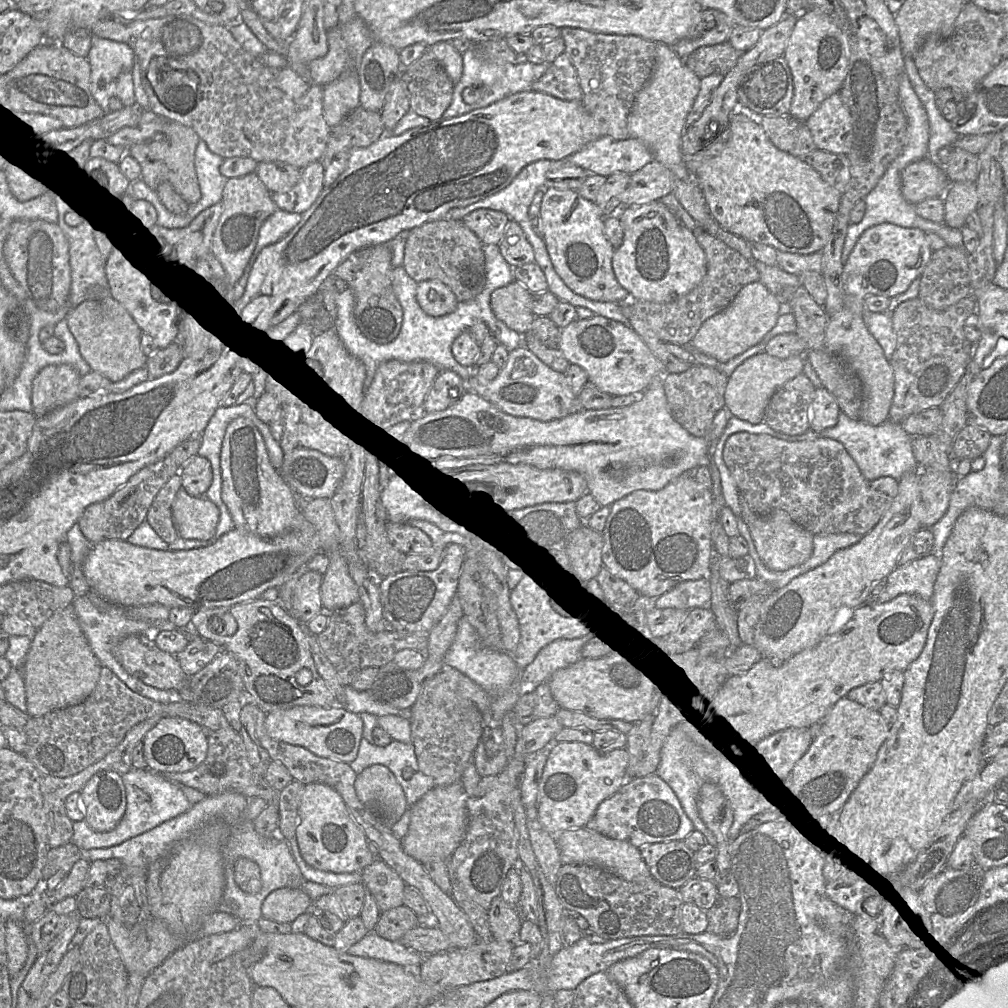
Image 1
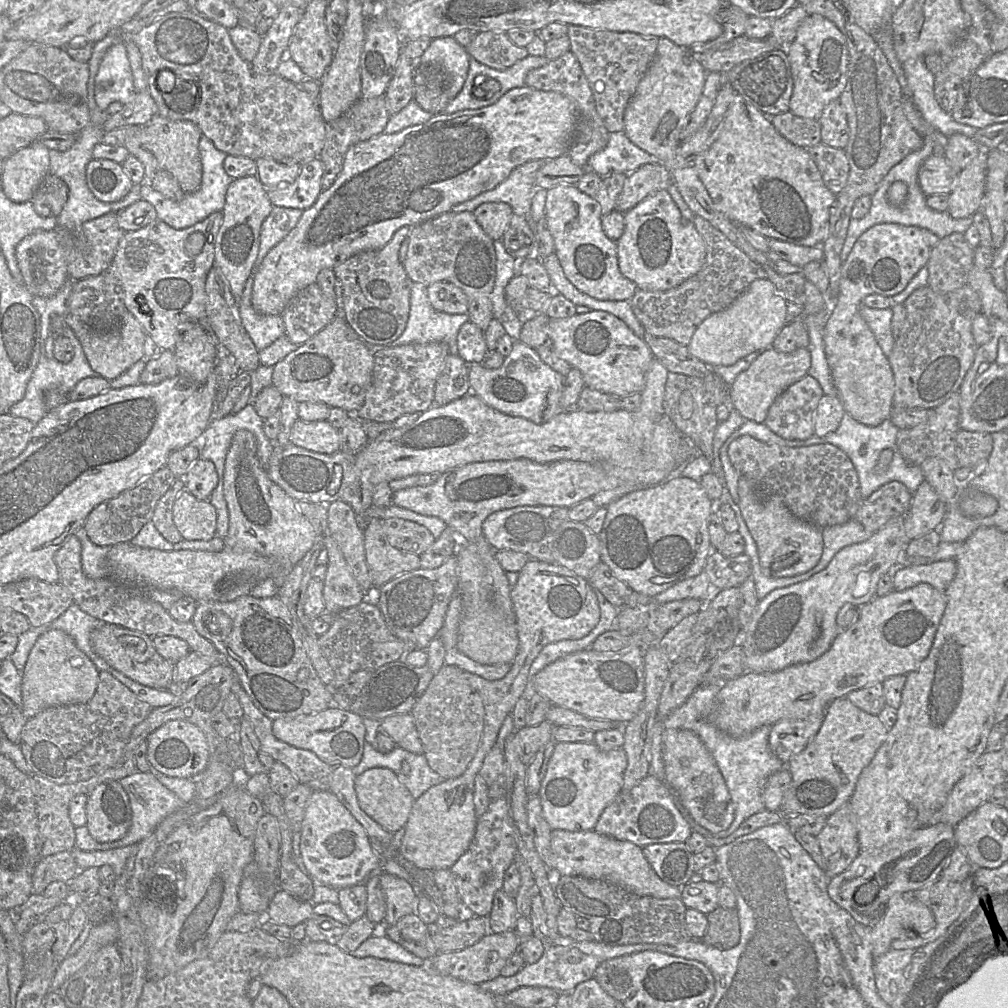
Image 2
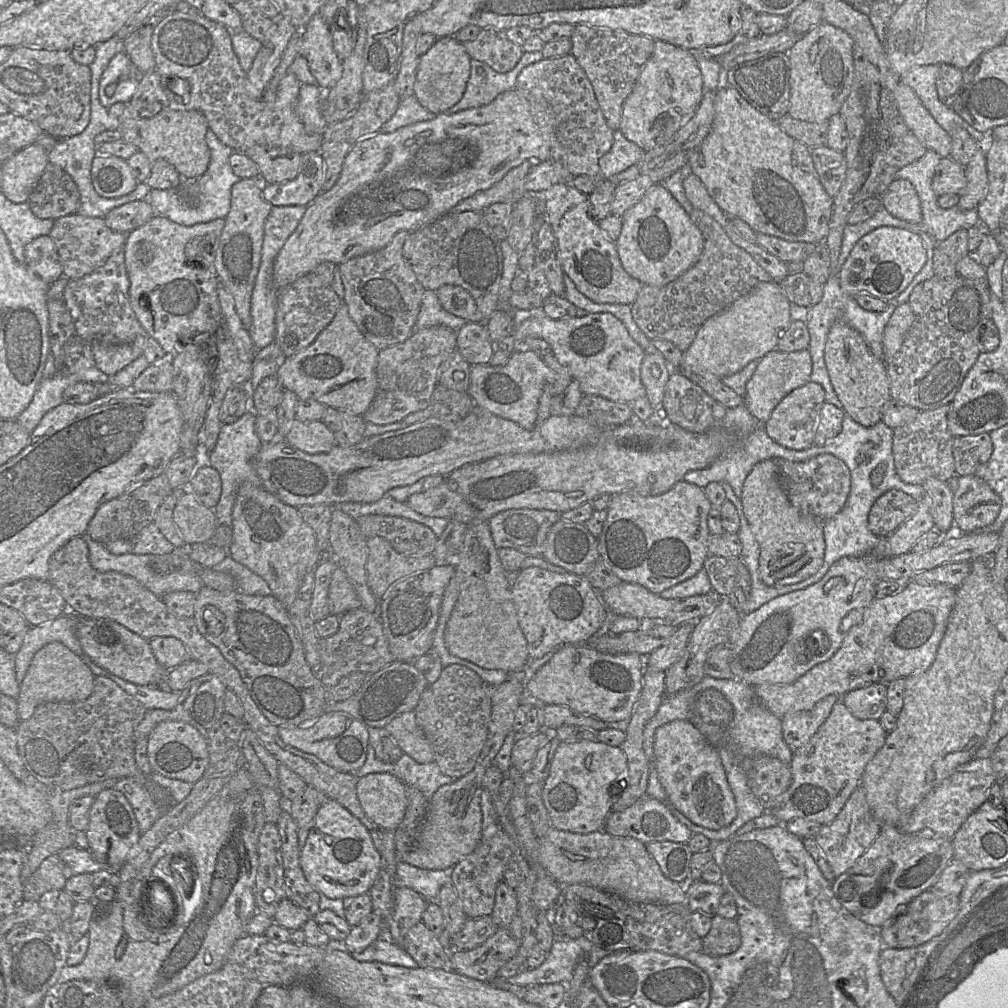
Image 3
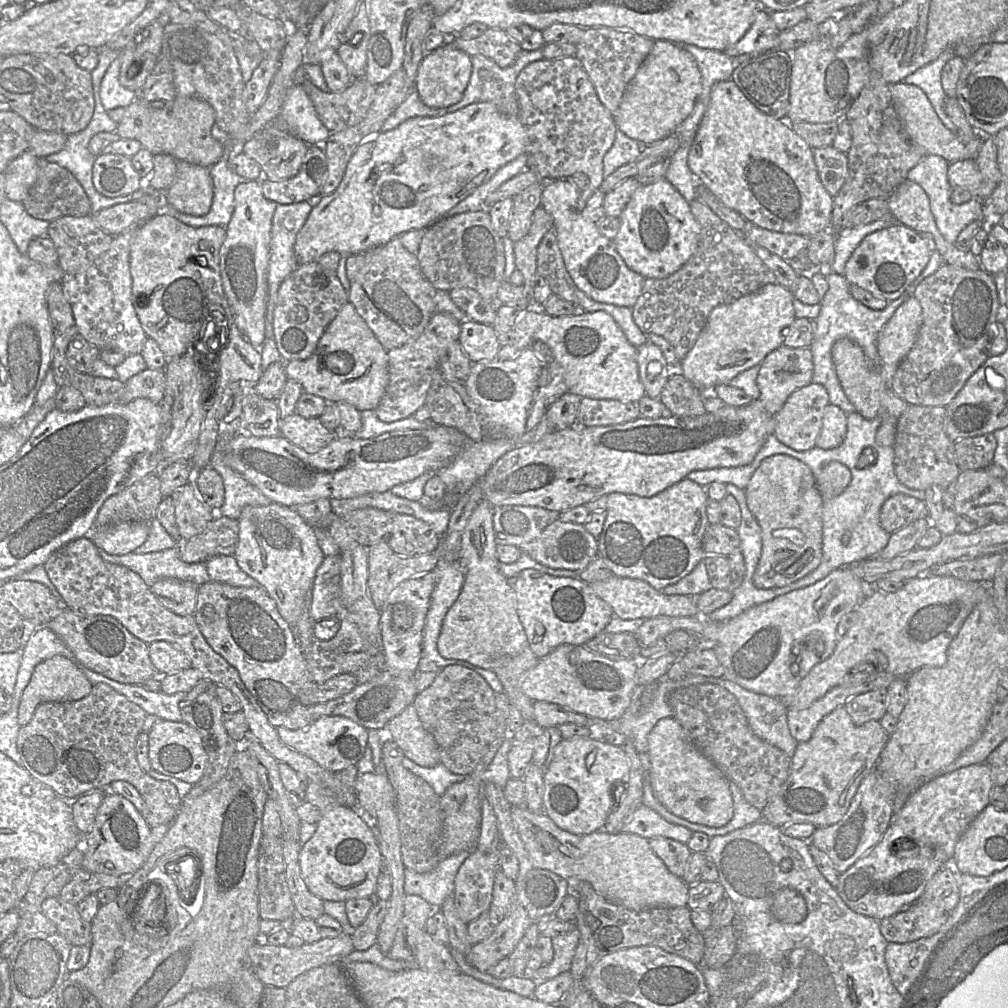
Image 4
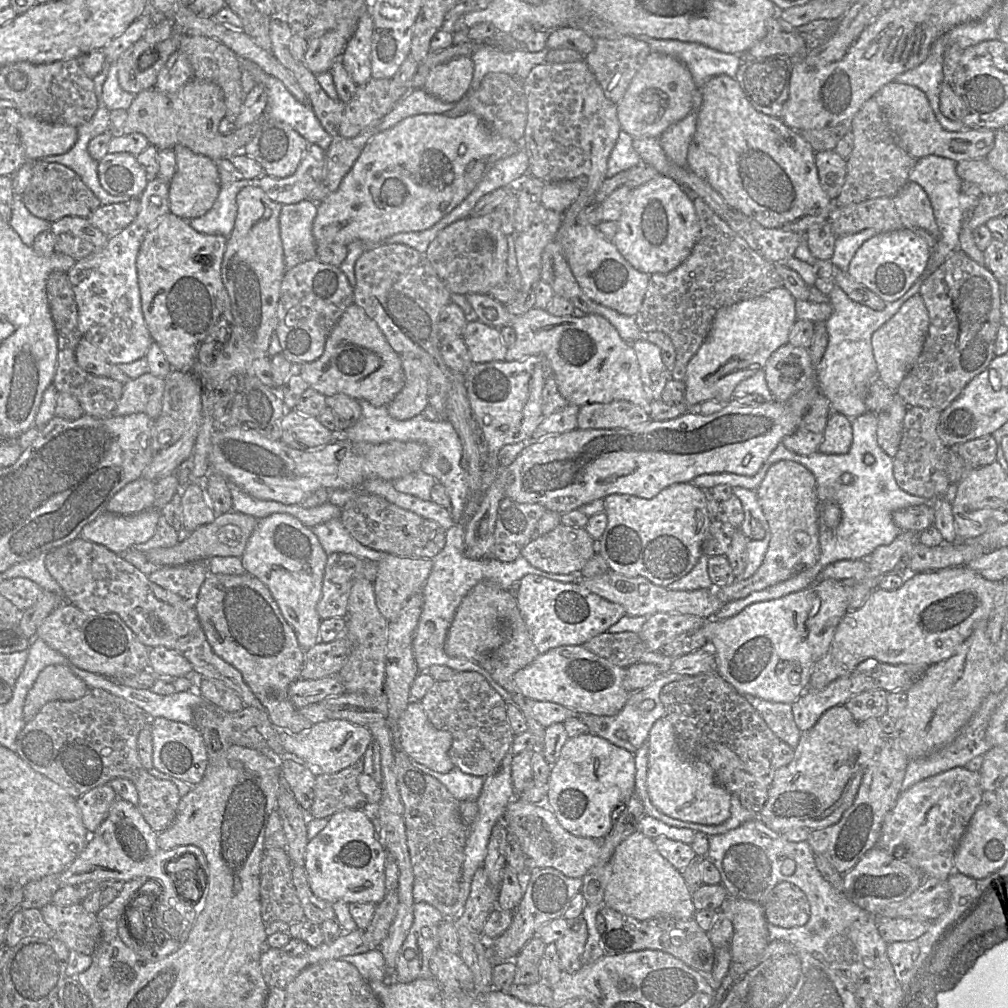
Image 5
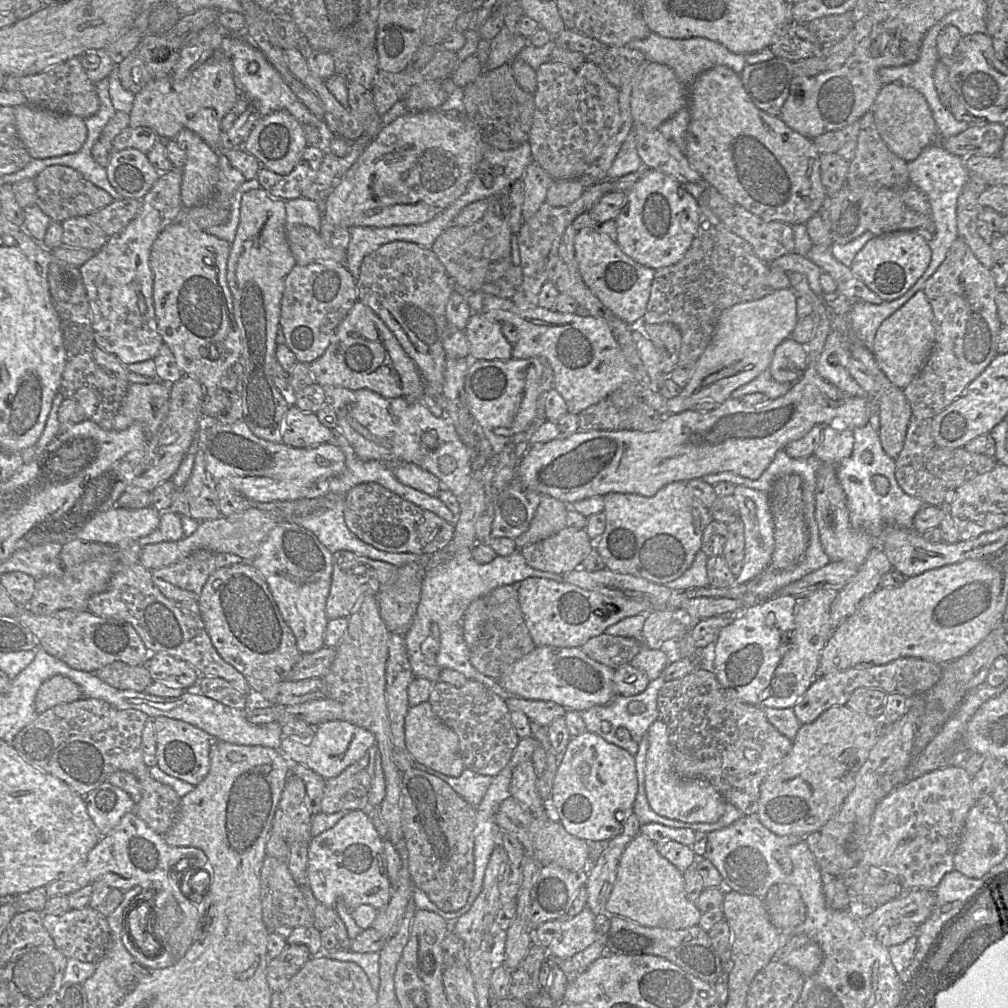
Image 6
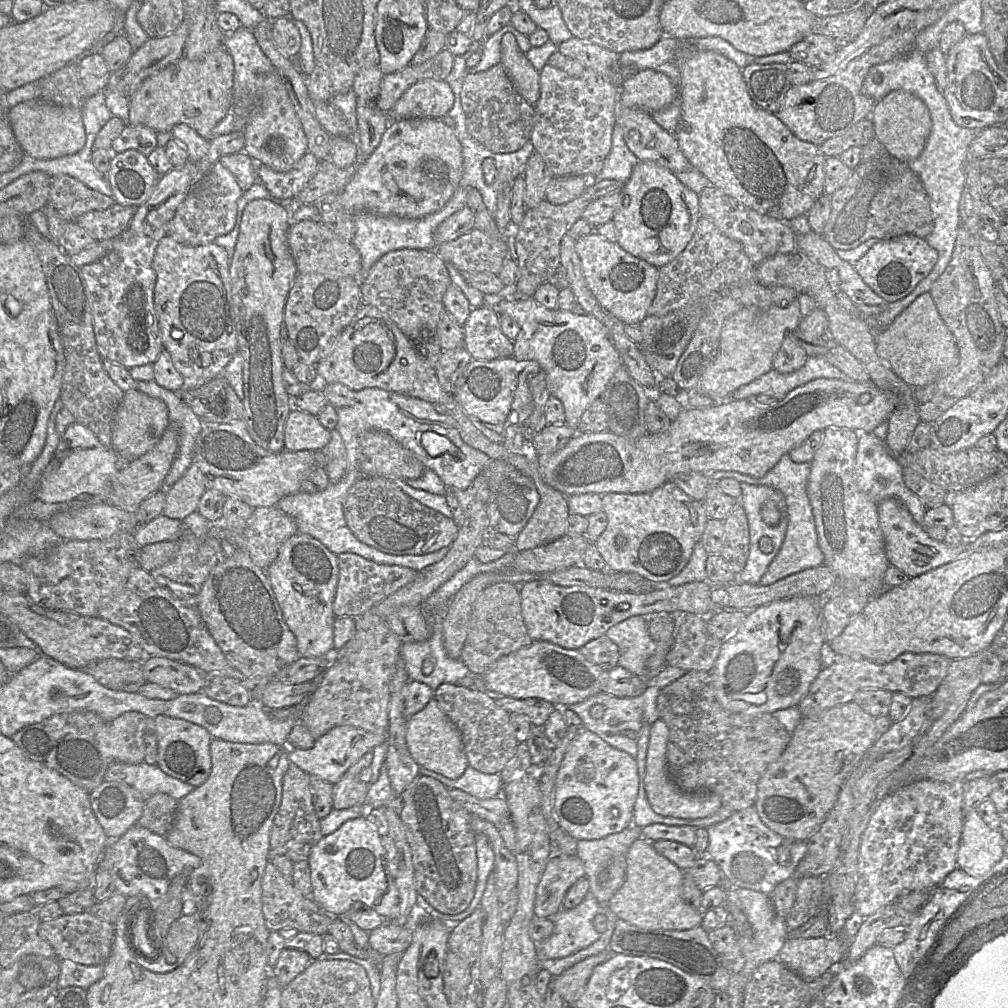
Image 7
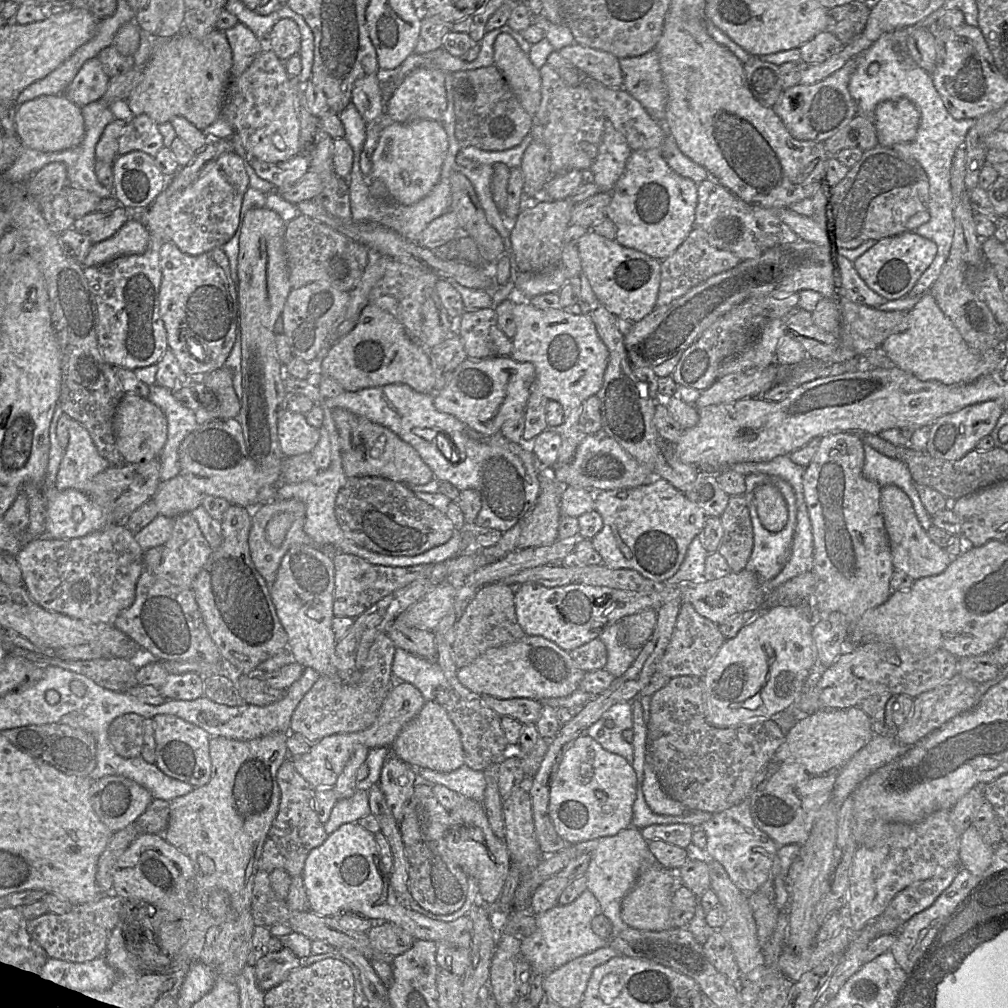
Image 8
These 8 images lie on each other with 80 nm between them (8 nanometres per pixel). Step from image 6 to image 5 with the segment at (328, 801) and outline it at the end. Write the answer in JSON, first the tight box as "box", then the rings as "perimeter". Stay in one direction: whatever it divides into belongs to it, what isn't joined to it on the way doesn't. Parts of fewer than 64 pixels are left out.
{"box":[308,759,367,818],"perimeter":[[[359,759],[349,767],[333,774],[318,773],[314,785],[314,800],[308,817],[329,818],[346,809],[363,810],[367,800],[358,787],[358,776],[364,761]]]}

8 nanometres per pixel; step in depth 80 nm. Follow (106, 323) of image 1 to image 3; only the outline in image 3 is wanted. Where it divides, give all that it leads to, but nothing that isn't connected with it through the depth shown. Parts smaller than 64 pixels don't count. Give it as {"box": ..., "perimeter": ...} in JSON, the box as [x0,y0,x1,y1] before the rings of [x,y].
{"box":[91,331,148,376],"perimeter":[[[144,331],[128,344],[92,343],[91,350],[96,366],[108,376],[115,375],[143,354],[148,336]]]}

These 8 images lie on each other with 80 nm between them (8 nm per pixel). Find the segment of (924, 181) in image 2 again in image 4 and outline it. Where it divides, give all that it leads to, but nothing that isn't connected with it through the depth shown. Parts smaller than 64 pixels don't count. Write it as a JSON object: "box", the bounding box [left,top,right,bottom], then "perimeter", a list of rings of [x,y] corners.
{"box":[948,159,997,198],"perimeter":[[[974,159],[951,162],[948,180],[952,188],[964,188],[978,198],[989,197],[997,185],[997,182],[990,182],[983,176]]]}

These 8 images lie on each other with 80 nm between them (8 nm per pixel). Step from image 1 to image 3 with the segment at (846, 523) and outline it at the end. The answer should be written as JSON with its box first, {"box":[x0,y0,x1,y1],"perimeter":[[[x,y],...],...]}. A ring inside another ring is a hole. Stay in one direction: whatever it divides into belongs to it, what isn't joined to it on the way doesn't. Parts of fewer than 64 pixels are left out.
{"box":[771,453,918,538],"perimeter":[[[829,453],[820,454],[802,462],[783,458],[771,459],[776,464],[780,486],[792,505],[802,512],[825,521],[843,508],[851,488],[850,470],[844,461]],[[897,489],[882,494],[872,505],[868,515],[868,528],[872,533],[887,538],[918,508],[918,501]]]}

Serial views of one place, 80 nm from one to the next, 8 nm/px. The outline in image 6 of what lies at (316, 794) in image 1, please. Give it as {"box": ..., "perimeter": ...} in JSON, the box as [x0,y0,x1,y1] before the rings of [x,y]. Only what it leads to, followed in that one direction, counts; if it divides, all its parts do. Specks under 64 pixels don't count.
{"box":[307,810,391,910],"perimeter":[[[353,810],[347,812],[347,814],[343,818],[341,818],[332,828],[312,838],[308,843],[307,885],[310,887],[315,899],[321,904],[330,908],[334,908],[337,903],[343,903],[347,908],[351,908],[361,904],[370,905],[376,910],[382,908],[390,898],[391,888],[391,882],[388,878],[386,870],[384,849],[384,839],[379,836],[375,827],[369,820],[368,815],[361,810]]]}

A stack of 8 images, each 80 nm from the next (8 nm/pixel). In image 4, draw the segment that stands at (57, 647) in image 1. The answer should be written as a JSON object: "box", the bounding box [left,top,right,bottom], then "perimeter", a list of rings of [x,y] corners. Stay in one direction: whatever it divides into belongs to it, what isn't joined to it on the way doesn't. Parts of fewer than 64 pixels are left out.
{"box":[18,655,92,726],"perimeter":[[[55,655],[42,661],[34,668],[29,683],[21,696],[18,708],[19,725],[23,726],[29,723],[39,704],[80,700],[91,692],[92,686],[85,674],[65,656]]]}

